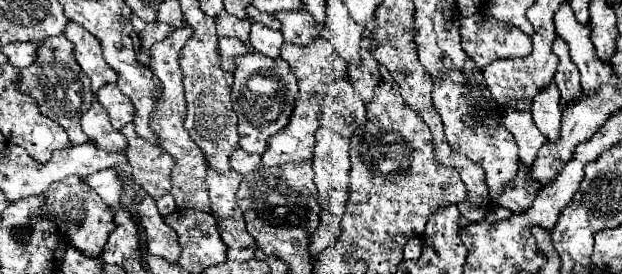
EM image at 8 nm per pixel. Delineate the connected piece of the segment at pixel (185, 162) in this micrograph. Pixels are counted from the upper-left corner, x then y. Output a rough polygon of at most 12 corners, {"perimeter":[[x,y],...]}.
{"perimeter":[[185,23],[153,45],[163,91],[151,127],[175,161],[177,209],[211,213],[205,155],[183,127]]}

